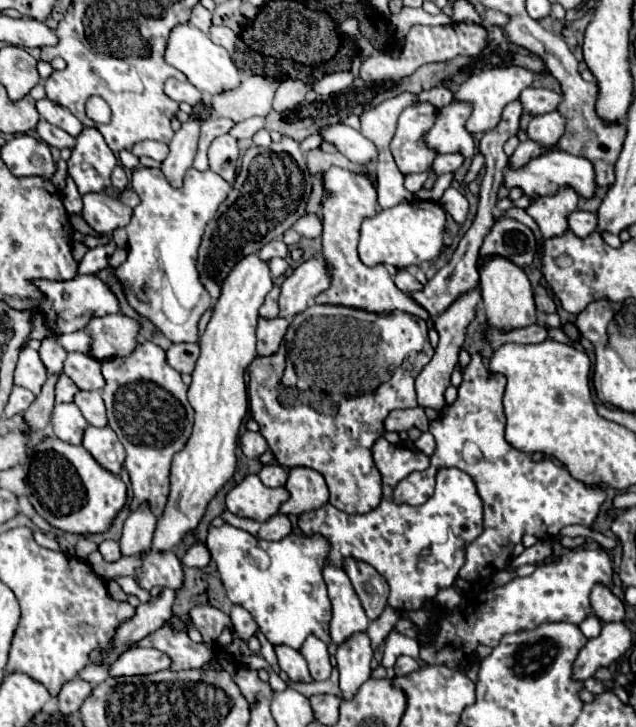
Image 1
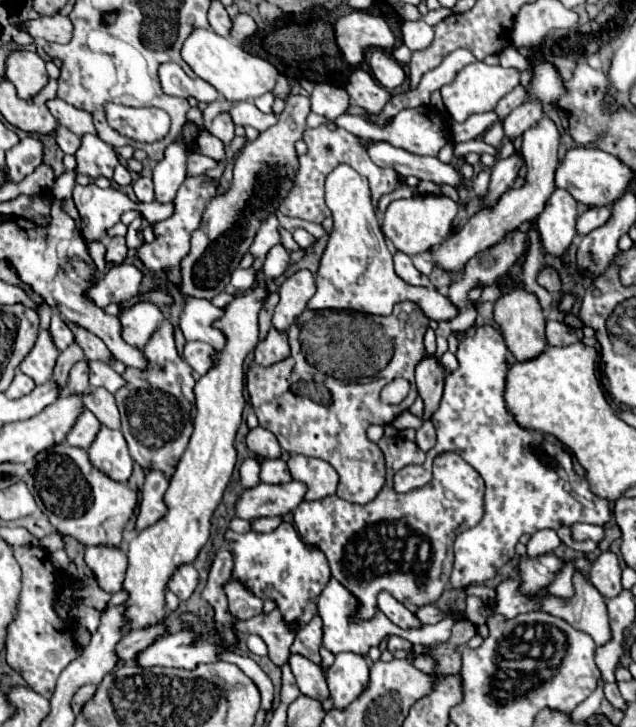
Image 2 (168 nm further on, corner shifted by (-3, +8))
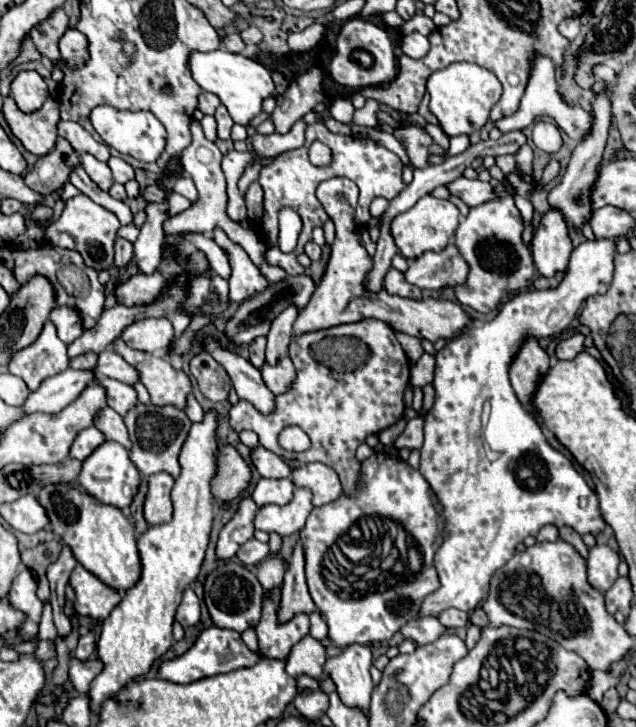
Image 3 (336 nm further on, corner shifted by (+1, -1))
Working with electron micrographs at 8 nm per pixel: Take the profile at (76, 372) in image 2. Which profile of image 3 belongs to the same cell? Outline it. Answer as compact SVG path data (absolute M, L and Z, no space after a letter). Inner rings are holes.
M86 352L86 354L80 354L80 356L72 358L70 360L70 368L76 368L76 370L94 370L96 360L98 360L98 354Z

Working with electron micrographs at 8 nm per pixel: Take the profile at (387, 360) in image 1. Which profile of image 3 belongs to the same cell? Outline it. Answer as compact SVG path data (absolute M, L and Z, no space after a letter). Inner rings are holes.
M360 320L360 322L340 324L328 330L323 329L320 332L294 335L289 345L288 355L296 366L298 376L286 394L276 396L276 410L264 416L250 402L240 400L228 412L230 426L236 432L242 430L256 432L264 448L268 448L270 452L286 460L298 458L304 464L324 462L332 466L342 480L344 492L354 492L354 486L358 482L358 468L360 468L360 462L356 460L356 448L364 442L368 434L382 432L384 428L396 424L400 414L404 414L402 396L410 382L408 356L398 344L394 330L380 320ZM326 336L354 336L356 340L362 342L356 342L352 338L326 338ZM317 342L318 344L314 344L312 348L312 356L316 358L314 360L310 356L310 347ZM366 348L370 348L370 356L366 356L368 354ZM364 358L366 364L362 364ZM348 360L352 362L348 364ZM324 364L334 370L326 368ZM360 364L362 368L356 368ZM286 426L300 426L310 436L312 448L302 454L292 454L284 450L278 444L278 434Z

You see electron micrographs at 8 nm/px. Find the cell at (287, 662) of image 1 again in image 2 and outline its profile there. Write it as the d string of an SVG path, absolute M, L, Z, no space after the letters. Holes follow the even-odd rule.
M290 655L288 663L290 663L290 669L296 677L296 683L302 691L302 695L308 695L308 697L314 697L320 701L324 701L328 697L328 685L324 681L320 665L312 663L310 659L306 659L302 655Z

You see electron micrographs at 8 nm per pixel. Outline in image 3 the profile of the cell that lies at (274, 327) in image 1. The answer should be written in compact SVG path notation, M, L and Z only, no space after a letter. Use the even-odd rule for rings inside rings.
M286 356L282 358L276 366L268 366L264 364L262 368L262 378L264 378L264 384L274 392L274 394L284 394L290 390L290 384L294 384L294 364L292 360Z

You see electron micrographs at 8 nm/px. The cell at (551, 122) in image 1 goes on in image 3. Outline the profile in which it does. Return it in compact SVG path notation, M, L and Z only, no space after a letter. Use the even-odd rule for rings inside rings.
M450 242L442 252L426 252L416 260L408 262L408 270L404 272L406 282L418 288L438 290L448 284L464 284L468 274L466 262L460 258L458 248Z

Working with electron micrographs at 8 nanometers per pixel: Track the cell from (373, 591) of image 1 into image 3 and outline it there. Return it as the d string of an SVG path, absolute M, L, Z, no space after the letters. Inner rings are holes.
M416 618L412 620L410 624L406 624L402 630L400 630L406 638L414 640L416 644L428 644L428 642L434 642L438 640L444 632L446 632L446 626L440 624L438 618Z

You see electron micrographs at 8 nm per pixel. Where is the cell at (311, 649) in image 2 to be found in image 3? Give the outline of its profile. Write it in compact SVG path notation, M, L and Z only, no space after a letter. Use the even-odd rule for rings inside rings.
M282 584L264 594L262 620L256 624L254 630L258 634L260 656L284 660L290 654L290 648L308 634L310 620L306 614L296 614L294 618L280 622L278 620L280 590L282 590Z

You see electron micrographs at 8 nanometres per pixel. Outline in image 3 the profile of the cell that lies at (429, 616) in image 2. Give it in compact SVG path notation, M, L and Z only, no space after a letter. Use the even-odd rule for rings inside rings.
M448 608L446 612L442 612L440 614L440 618L438 618L446 628L458 628L458 626L466 626L466 622L468 622L468 612L464 612L464 610L458 610L458 608Z

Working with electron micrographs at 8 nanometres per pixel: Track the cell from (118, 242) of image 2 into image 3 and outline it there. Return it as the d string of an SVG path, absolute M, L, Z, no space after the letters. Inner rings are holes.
M116 238L114 250L116 250L114 266L118 266L118 268L128 266L130 260L132 260L132 256L134 256L134 252L132 252L132 242L128 242L128 240L124 240L124 238Z

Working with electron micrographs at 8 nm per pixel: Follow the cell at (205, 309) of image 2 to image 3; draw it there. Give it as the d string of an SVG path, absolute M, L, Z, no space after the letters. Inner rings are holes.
M206 340L204 346L214 356L214 360L226 368L240 400L254 404L254 408L258 408L258 412L262 414L274 412L274 394L266 388L260 372L248 360L244 360L236 352L222 348L218 342L212 340Z

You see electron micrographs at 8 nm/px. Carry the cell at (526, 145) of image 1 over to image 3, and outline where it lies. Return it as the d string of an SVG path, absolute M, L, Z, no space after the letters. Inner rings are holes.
M502 186L496 188L498 192L496 200L480 204L470 210L470 214L458 226L456 236L454 236L456 248L468 264L466 282L452 286L454 296L462 306L474 308L484 314L496 310L502 298L506 298L508 294L526 290L536 276L532 252L522 242L524 220L514 204L514 198L500 188Z

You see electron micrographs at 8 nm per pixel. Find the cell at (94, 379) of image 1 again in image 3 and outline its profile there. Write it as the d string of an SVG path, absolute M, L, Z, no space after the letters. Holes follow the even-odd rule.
M100 380L100 384L106 388L108 392L108 406L114 408L120 416L124 416L130 408L134 408L138 404L138 396L136 390L130 384L122 384L118 380Z

